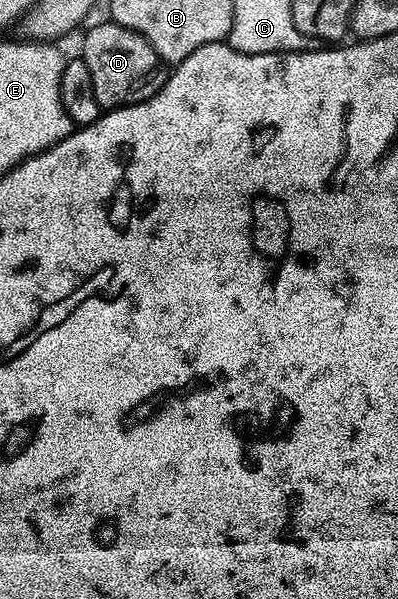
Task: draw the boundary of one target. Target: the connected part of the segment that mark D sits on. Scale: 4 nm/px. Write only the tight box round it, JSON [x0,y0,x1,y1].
[79,21,167,111]

